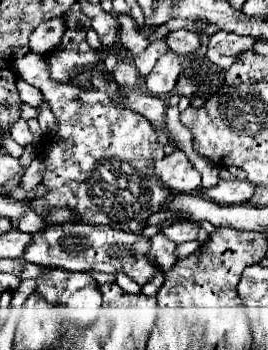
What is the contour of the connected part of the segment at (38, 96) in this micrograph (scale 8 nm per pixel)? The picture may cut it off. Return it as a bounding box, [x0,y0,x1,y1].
[18,78,42,108]

